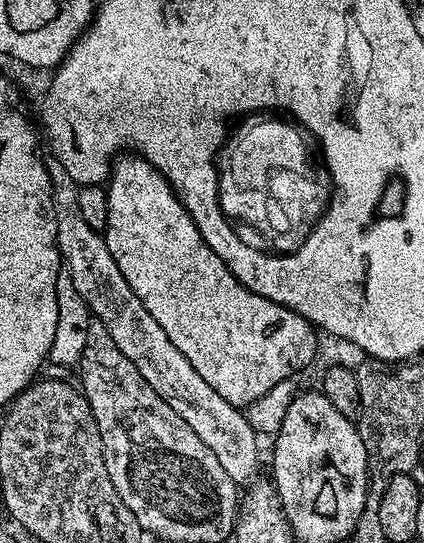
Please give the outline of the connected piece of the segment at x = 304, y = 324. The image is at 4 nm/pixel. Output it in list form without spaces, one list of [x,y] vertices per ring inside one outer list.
[[[117,156],[106,182],[106,188],[108,191],[108,226],[102,231],[102,236],[110,255],[114,255],[114,263],[118,263],[118,271],[122,271],[126,283],[130,283],[134,295],[138,295],[138,299],[142,299],[142,307],[146,307],[146,311],[150,311],[150,315],[154,315],[154,319],[158,319],[162,331],[166,331],[166,335],[170,335],[170,343],[174,343],[174,347],[178,347],[178,351],[182,351],[182,355],[186,355],[186,359],[190,359],[194,371],[198,371],[198,375],[202,375],[202,379],[206,379],[206,383],[210,383],[210,387],[214,387],[214,391],[218,391],[218,395],[222,395],[222,399],[226,399],[226,403],[247,407],[255,400],[262,399],[278,383],[291,378],[295,374],[295,369],[304,369],[315,359],[318,333],[314,326],[302,315],[298,315],[294,311],[250,291],[242,283],[238,283],[238,279],[234,279],[234,275],[226,267],[226,263],[222,263],[222,259],[218,259],[218,255],[214,255],[214,251],[210,251],[210,247],[206,247],[202,235],[198,235],[198,227],[194,227],[194,219],[190,219],[190,215],[184,210],[168,180],[145,157]]]

